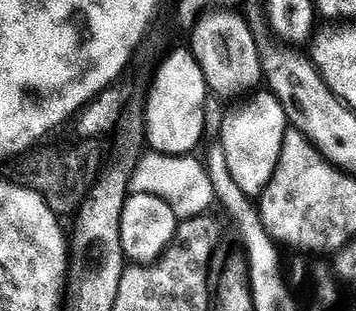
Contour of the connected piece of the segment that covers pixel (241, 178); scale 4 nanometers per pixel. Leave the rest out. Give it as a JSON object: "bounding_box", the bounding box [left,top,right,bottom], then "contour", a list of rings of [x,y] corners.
{"bounding_box":[220,92,288,199],"contour":[[[257,92],[250,99],[252,100],[250,103],[227,117],[222,125],[222,138],[220,138],[236,185],[251,199],[259,198],[275,175],[288,128],[287,110],[279,96],[262,92]]]}

